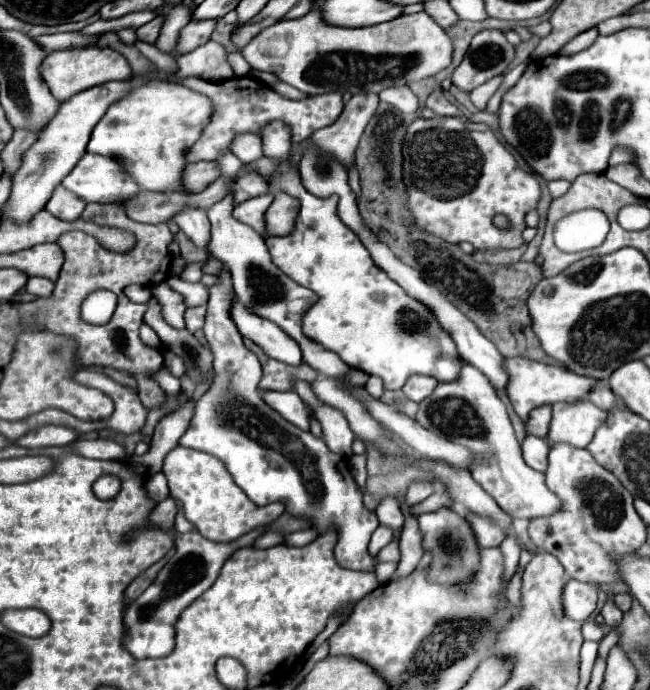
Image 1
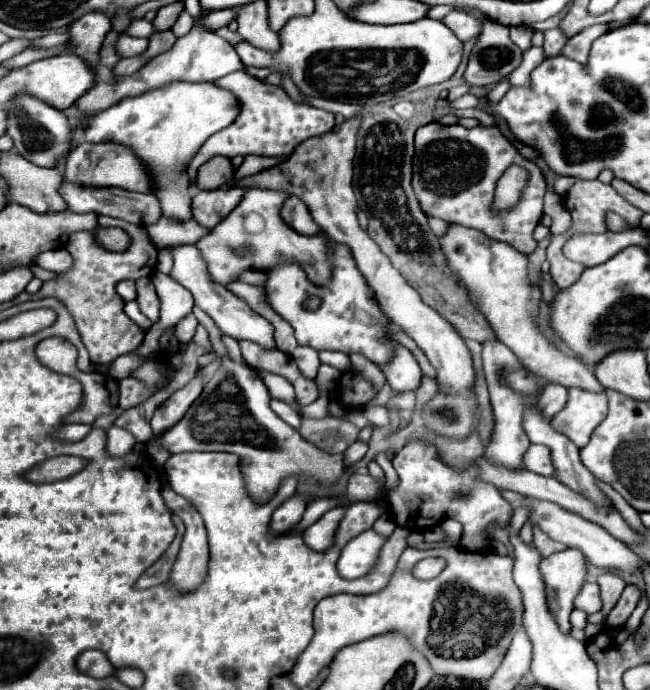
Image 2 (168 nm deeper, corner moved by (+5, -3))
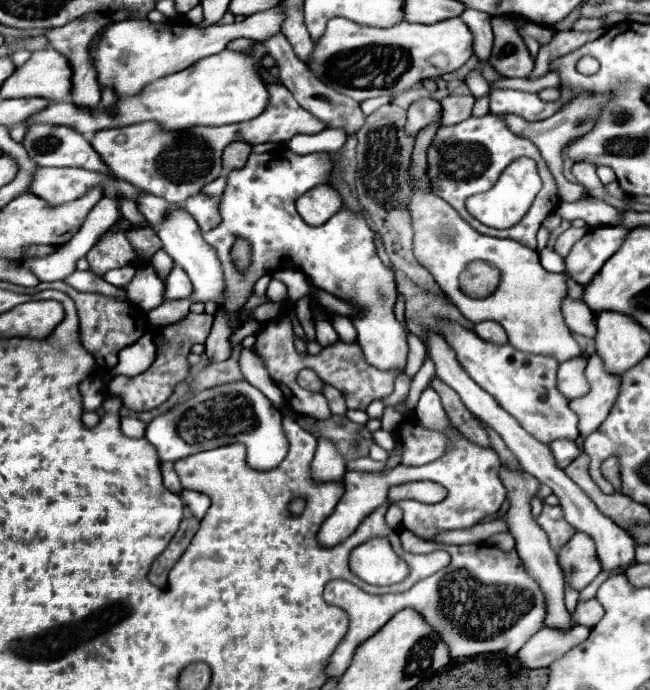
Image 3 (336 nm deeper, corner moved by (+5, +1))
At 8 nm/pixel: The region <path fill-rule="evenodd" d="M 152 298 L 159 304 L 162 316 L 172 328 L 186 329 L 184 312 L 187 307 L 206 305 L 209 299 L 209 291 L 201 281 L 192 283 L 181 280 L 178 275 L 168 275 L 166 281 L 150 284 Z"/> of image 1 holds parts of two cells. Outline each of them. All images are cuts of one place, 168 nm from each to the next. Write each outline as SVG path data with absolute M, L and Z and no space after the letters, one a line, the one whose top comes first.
M172 273L168 275L166 281L173 290L179 291L188 307L207 304L209 291L201 281L196 283L185 282L181 280L181 277Z
M167 281L150 284L152 298L159 304L162 316L172 328L186 329L184 312L187 309L183 296L173 290Z

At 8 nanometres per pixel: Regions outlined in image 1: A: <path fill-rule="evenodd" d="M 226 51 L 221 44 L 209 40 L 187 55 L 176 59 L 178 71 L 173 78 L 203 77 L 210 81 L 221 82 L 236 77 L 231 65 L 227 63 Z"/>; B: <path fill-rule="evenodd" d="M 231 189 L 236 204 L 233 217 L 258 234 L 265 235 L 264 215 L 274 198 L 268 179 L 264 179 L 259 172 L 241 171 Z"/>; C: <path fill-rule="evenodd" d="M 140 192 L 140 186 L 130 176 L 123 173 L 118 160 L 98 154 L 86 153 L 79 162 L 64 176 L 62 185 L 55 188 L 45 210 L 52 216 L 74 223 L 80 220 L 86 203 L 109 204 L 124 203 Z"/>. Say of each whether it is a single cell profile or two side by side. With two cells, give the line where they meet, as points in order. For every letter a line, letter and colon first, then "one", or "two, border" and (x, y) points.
A: one
B: two, border (272, 189), (243, 200), (236, 205)
C: two, border (62, 184), (68, 191), (72, 191), (85, 203)

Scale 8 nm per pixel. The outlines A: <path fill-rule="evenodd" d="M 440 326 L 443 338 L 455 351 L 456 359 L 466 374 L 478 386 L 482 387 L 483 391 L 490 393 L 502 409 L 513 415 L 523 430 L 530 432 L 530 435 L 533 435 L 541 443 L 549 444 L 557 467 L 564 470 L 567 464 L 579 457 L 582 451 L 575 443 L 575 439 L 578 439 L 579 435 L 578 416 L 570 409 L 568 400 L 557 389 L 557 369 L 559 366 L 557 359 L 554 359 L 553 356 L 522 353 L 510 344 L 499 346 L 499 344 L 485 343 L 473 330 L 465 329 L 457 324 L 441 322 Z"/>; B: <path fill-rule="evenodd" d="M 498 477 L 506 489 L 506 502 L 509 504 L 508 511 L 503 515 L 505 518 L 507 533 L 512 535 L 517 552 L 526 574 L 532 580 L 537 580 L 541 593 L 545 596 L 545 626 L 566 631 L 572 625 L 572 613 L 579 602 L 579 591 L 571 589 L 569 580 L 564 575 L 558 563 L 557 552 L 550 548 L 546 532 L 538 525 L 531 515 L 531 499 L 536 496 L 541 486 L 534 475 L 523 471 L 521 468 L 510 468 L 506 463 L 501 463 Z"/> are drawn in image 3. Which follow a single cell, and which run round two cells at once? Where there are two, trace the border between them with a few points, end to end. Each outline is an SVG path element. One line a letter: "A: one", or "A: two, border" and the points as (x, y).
A: two, border (574, 441), (570, 438), (557, 438), (549, 444)
B: two, border (564, 575), (564, 605), (571, 613)

